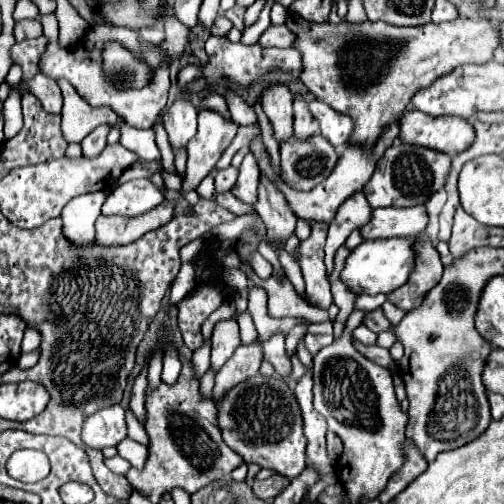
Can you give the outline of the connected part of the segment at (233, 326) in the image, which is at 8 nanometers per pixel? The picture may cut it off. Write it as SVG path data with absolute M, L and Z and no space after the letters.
M228 319L224 323L218 323L214 327L212 339L212 353L210 353L210 369L218 371L228 357L234 353L234 349L240 345L240 335L238 335L238 323L234 319Z

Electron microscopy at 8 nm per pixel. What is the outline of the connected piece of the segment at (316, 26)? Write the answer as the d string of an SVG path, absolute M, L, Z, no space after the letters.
M288 13L288 19L284 23L294 35L294 47L302 55L302 75L306 89L332 109L352 115L356 121L354 133L350 143L358 143L364 147L370 147L382 129L400 115L410 99L414 97L420 87L430 87L438 77L454 71L458 65L466 63L488 63L494 55L494 49L500 45L500 31L490 21L474 21L458 17L450 23L426 23L418 27L396 27L384 21L362 21L362 23L314 23L306 21L302 17L296 17L294 13Z

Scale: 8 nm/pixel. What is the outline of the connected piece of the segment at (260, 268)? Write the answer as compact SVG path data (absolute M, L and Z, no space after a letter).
M258 252L252 254L251 266L261 279L268 279L272 275L272 265Z

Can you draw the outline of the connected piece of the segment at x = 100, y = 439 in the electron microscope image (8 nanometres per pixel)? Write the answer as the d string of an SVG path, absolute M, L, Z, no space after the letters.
M110 405L84 421L82 441L92 449L116 447L126 437L124 409L120 405Z

